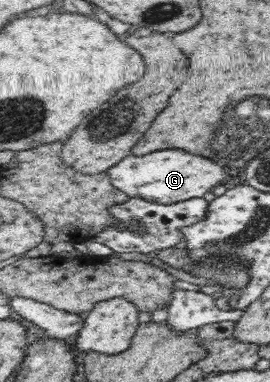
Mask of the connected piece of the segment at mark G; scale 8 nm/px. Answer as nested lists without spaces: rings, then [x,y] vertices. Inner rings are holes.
[[[175,149],[155,151],[143,157],[131,154],[109,169],[107,174],[115,190],[119,190],[128,199],[157,205],[173,205],[203,198],[219,184],[225,183],[227,178],[225,169],[221,169],[216,163]]]

